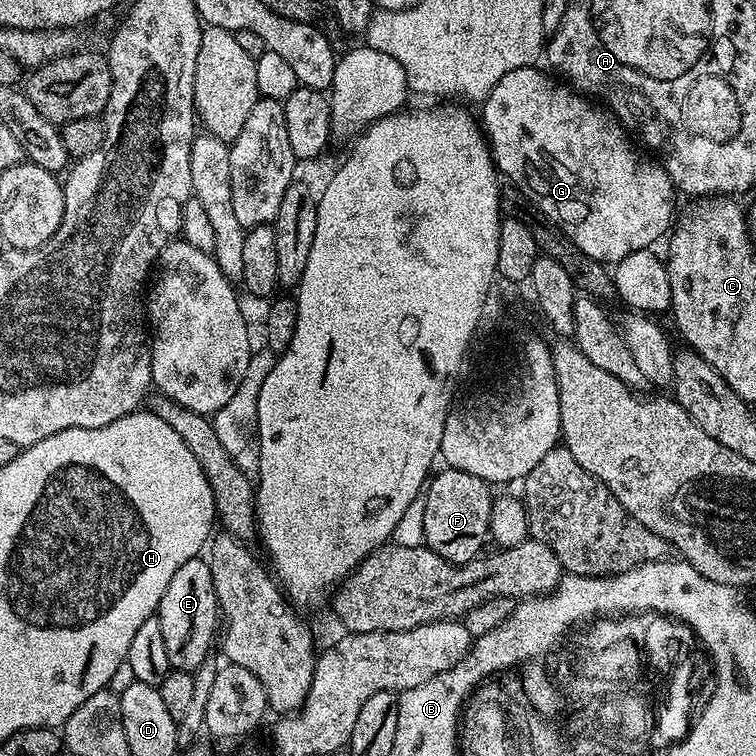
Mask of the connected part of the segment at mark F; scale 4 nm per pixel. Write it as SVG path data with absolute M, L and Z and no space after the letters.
M445 467L443 471L437 471L429 479L423 493L426 514L422 514L422 540L430 550L434 550L434 554L452 564L465 564L477 559L485 551L484 543L489 543L488 527L494 493L486 481L474 478L474 474L466 474L466 470Z

